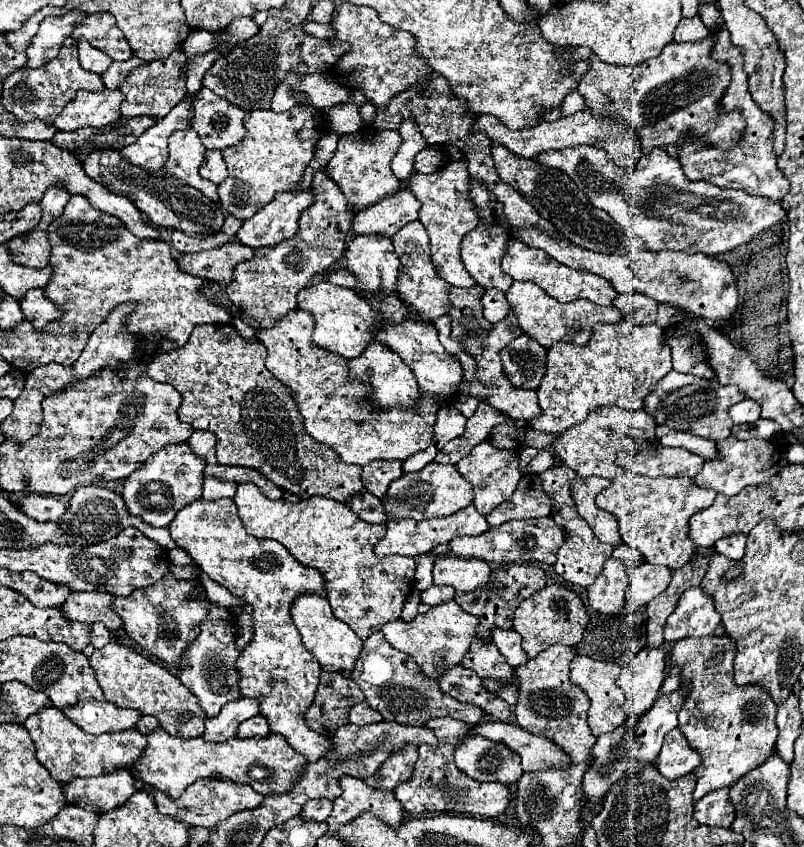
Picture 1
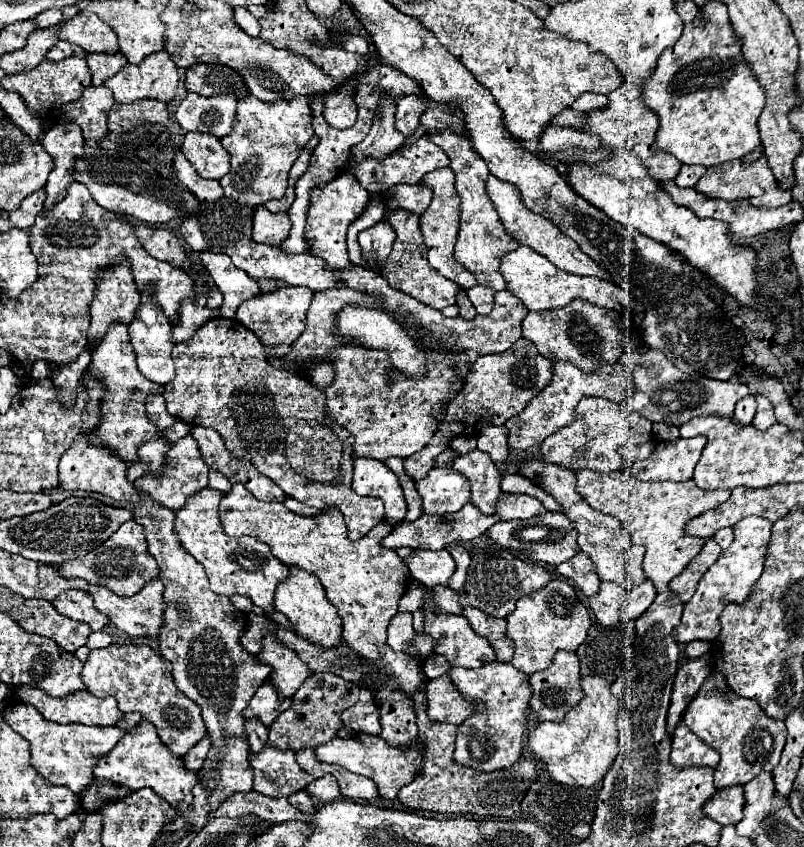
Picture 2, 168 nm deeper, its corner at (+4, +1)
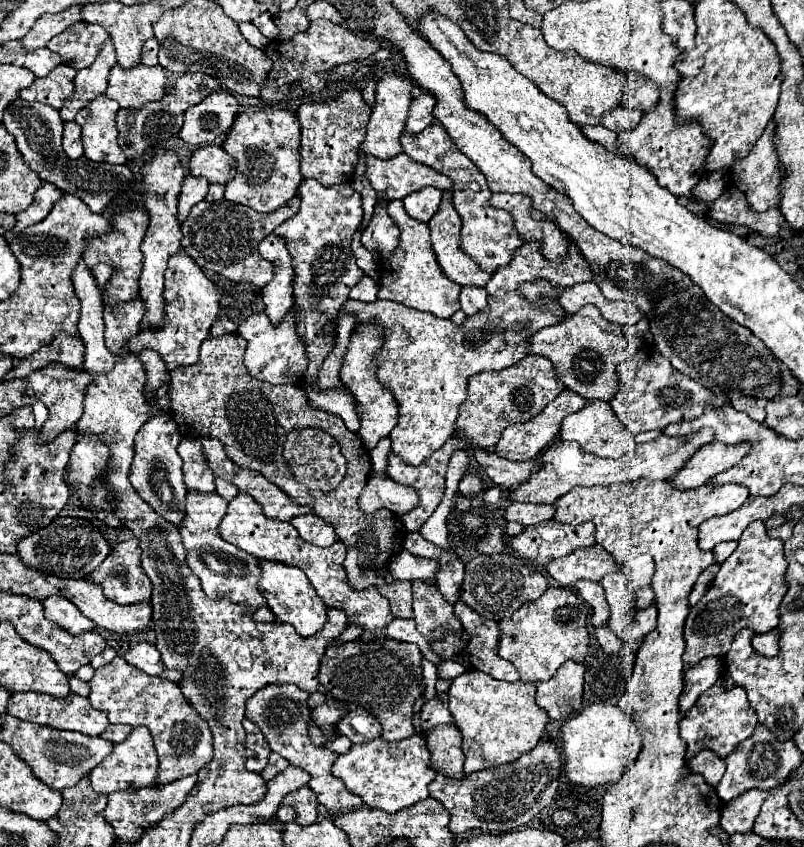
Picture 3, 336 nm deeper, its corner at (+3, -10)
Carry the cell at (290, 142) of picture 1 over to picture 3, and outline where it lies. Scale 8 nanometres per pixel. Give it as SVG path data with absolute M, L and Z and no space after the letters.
M244 107L236 117L222 149L236 159L236 175L226 185L226 199L270 213L290 201L302 181L300 175L300 123L296 113L274 107Z

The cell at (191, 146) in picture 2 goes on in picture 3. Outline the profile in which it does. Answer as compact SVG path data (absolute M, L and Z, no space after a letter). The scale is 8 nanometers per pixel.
M216 145L200 147L190 157L190 175L206 177L208 183L226 185L228 181L234 179L234 173L236 173L234 159Z

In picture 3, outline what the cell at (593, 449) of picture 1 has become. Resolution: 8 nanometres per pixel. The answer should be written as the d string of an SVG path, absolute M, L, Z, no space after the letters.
M590 401L580 411L570 413L562 421L560 439L562 441L576 441L588 453L594 453L600 457L614 457L614 459L622 457L624 453L628 453L636 447L634 435L630 435L630 431L626 431L626 427L622 427L622 421L614 415L610 403L606 403L606 401Z

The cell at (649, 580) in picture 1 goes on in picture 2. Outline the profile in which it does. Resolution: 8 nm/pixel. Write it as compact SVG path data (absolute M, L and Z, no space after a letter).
M645 580L639 586L635 586L633 592L629 594L627 602L621 608L621 622L637 620L651 606L655 596L657 596L657 590L655 590L655 586L649 580Z

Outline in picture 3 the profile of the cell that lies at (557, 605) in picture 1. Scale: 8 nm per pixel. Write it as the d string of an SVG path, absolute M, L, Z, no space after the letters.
M548 587L540 599L522 605L510 619L502 619L500 631L498 653L518 669L520 681L524 683L548 681L568 659L582 663L590 643L586 631L586 607L576 593L564 587Z

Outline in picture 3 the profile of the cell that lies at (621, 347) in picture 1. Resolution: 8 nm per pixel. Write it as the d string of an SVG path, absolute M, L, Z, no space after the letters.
M564 389L548 407L542 409L542 413L534 415L530 421L526 421L526 423L522 423L522 425L510 425L510 427L502 433L498 445L494 447L494 453L500 455L500 457L506 457L506 459L510 459L510 461L528 461L528 459L534 459L538 453L542 453L542 451L554 441L554 437L556 437L558 431L560 431L562 419L564 419L566 415L570 415L570 413L582 409L586 403L588 403L588 401L586 401L582 395L578 395L578 393L570 391L570 389Z

